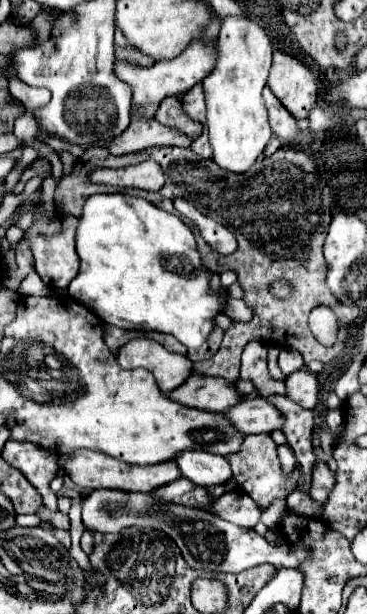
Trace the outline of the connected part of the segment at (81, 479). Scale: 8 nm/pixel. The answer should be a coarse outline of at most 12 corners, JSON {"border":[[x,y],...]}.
{"border":[[75,451],[65,473],[83,489],[153,491],[177,481],[173,461],[125,465]]}

